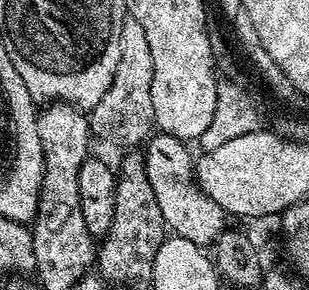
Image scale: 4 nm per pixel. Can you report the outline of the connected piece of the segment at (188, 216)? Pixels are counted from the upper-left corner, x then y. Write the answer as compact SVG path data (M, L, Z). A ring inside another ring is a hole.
M156 132L145 145L149 183L153 186L153 193L157 195L157 205L161 207L161 215L168 230L181 239L189 239L202 247L211 247L228 229L229 214L197 188L195 161L187 149L190 148L181 139L168 133Z

